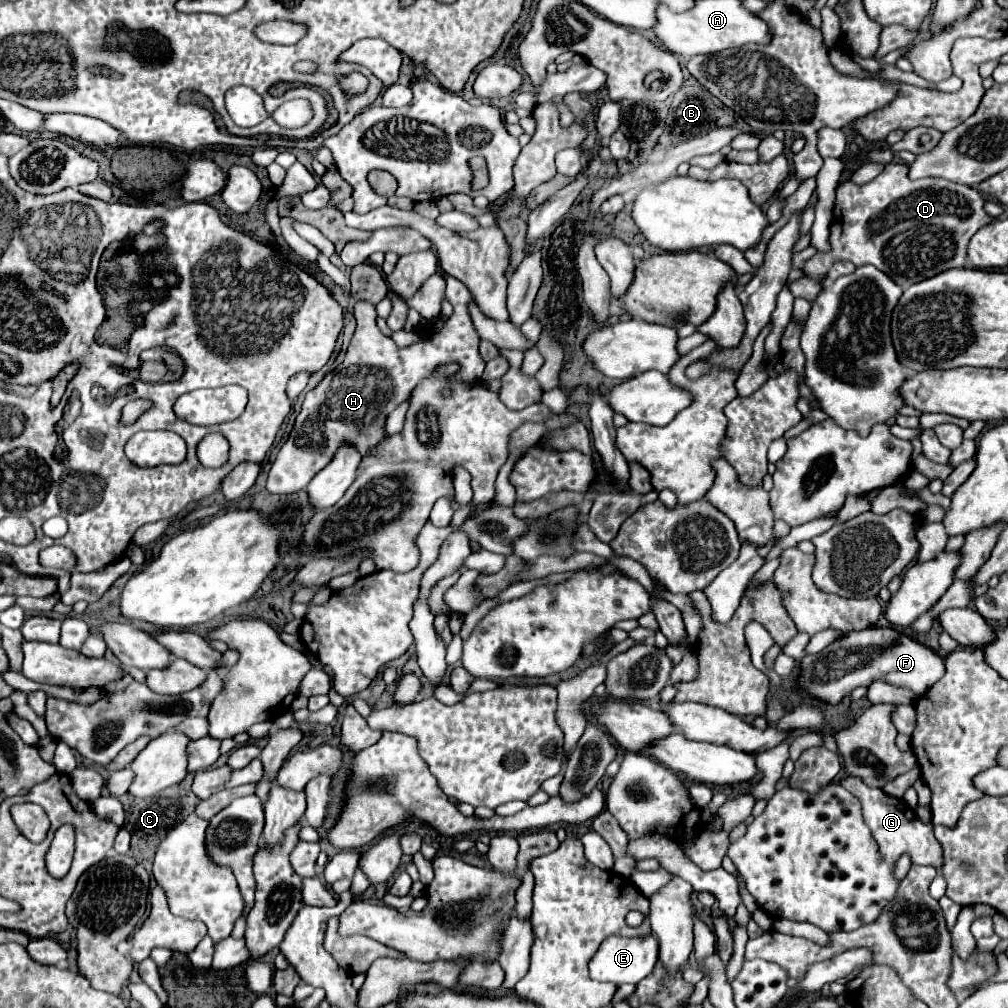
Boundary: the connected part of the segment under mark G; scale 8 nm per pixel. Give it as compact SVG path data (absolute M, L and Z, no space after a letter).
M845 777L839 783L861 801L863 819L865 819L867 827L871 829L871 835L877 841L881 855L887 861L895 863L901 855L907 853L911 857L911 863L915 863L915 865L941 867L943 855L941 855L941 845L933 835L933 825L931 823L921 823L915 817L915 811L905 805L905 801L889 797L887 793L883 793L877 787L867 787L861 779L855 779L855 777Z

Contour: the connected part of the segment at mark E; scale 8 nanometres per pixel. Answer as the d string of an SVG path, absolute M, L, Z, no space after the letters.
M653 935L649 937L607 937L599 951L591 957L589 963L589 975L595 981L609 981L609 983L633 983L637 985L641 979L645 979L651 971L653 965L657 963L659 955L659 943Z

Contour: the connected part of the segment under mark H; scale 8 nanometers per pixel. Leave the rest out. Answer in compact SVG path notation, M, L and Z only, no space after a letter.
M447 277L449 303L453 305L453 315L449 321L433 335L411 347L397 347L393 339L385 337L377 327L377 313L374 305L359 301L353 307L357 319L357 331L347 347L345 359L323 381L305 395L301 413L295 419L293 431L287 443L279 449L277 459L269 469L267 491L279 495L291 495L307 487L307 483L319 473L335 455L339 445L351 443L361 455L367 455L371 447L377 447L385 439L385 421L387 415L409 399L411 391L423 381L429 379L437 365L459 363L457 379L459 381L479 381L485 369L483 359L479 357L479 335L471 323L467 311L473 301L469 289L455 277Z

